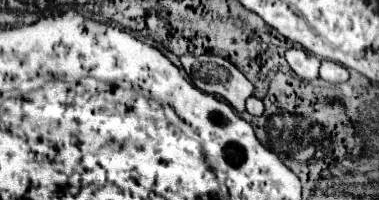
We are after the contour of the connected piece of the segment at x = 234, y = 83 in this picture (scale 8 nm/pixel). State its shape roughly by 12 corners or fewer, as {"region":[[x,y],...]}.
{"region":[[214,54],[180,62],[198,90],[220,96],[236,112],[254,86]]}

